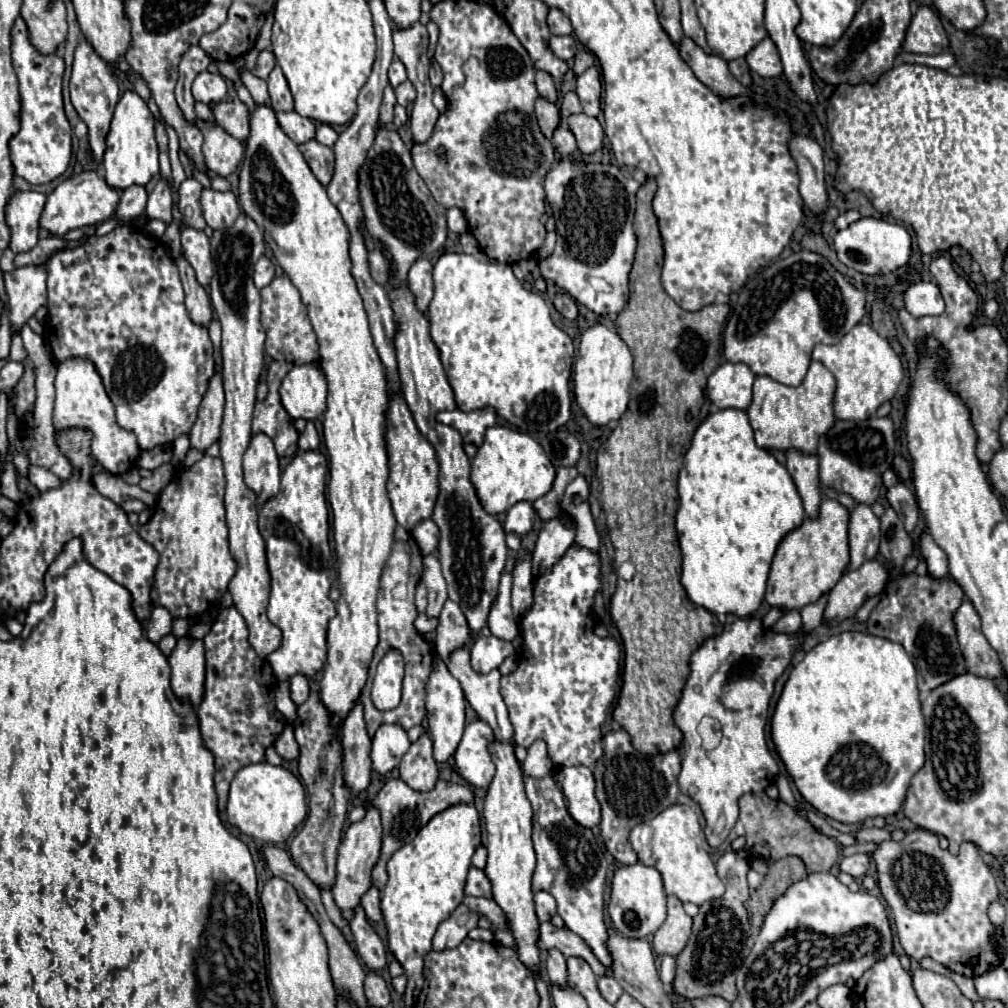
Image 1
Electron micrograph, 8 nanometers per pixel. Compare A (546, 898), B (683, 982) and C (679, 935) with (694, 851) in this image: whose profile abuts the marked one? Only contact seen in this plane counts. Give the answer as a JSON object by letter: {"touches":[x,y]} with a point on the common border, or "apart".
{"A":"apart","B":{"touches":[722,882]},"C":{"touches":[677,897]}}

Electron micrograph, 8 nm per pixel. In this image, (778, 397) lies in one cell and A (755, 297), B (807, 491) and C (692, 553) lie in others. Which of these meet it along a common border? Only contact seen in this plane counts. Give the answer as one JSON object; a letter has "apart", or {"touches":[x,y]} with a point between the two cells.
{"A":{"touches":[786,384]},"B":{"touches":[800,451]},"C":{"touches":[753,432]}}

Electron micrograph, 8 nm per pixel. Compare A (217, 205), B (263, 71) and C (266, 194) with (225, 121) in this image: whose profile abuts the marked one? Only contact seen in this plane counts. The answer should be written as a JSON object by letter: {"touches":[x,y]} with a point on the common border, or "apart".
{"A":"apart","B":"apart","C":{"touches":[249,127]}}

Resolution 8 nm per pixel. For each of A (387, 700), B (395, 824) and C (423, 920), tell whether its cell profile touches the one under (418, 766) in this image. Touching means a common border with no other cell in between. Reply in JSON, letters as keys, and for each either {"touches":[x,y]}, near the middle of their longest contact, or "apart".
{"A":"apart","B":{"touches":[413,788]},"C":"apart"}

